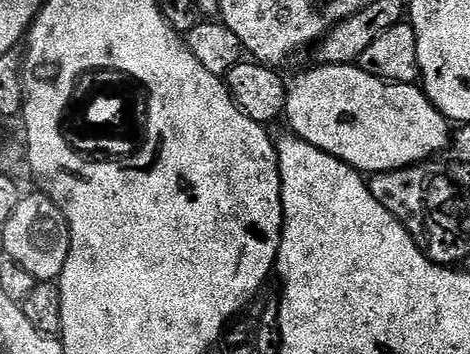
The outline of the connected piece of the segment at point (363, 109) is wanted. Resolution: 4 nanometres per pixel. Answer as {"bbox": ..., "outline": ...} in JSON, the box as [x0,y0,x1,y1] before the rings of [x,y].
{"bbox":[284,64,451,174],"outline":[[[321,64],[317,68],[309,68],[302,76],[297,76],[288,85],[289,93],[287,94],[287,102],[285,103],[284,119],[289,120],[292,135],[298,140],[305,140],[311,146],[319,146],[319,150],[323,150],[327,154],[331,154],[335,158],[339,158],[343,162],[347,162],[351,167],[356,168],[362,174],[372,174],[375,172],[390,172],[391,170],[399,170],[400,168],[410,168],[412,164],[422,164],[424,160],[432,160],[438,154],[446,151],[447,145],[450,143],[451,132],[449,136],[450,121],[445,119],[445,115],[429,101],[429,97],[417,84],[389,84],[385,80],[375,78],[371,74],[367,74],[357,64]]]}

